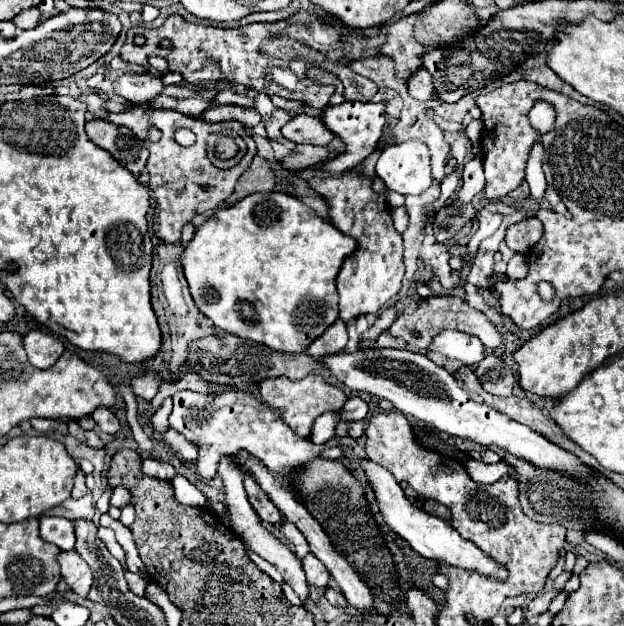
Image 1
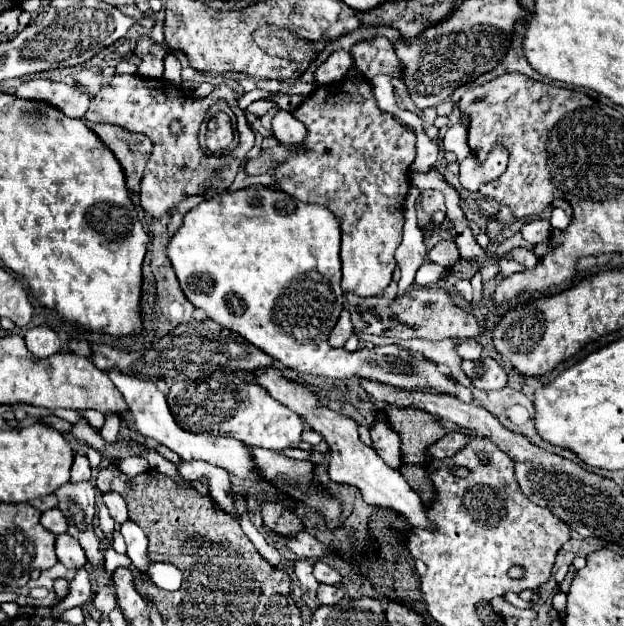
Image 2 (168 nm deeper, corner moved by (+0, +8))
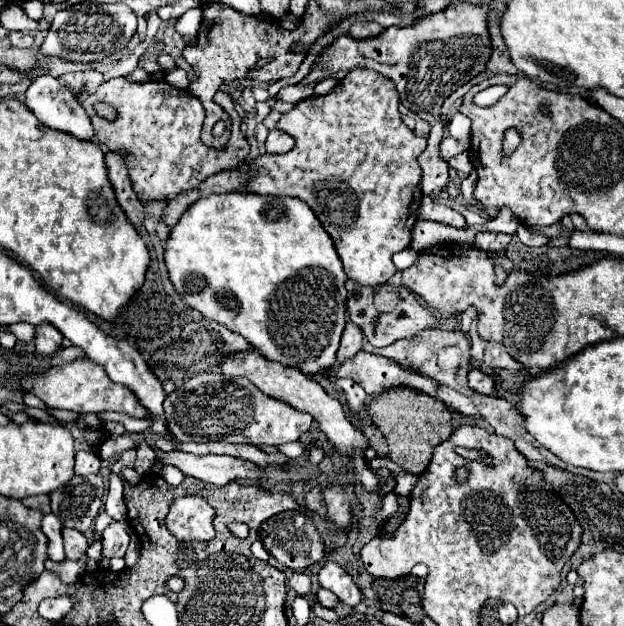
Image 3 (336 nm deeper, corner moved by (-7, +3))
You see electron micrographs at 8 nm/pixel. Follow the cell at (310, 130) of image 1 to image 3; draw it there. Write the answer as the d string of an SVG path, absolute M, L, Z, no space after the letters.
M272 129L268 139L266 139L266 151L268 153L286 153L290 151L294 145L292 137L280 129Z

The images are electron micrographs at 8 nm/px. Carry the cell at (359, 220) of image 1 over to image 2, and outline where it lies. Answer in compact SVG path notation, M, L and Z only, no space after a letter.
M343 78L339 82L333 82L333 84L327 84L327 86L319 86L315 88L295 110L293 110L293 116L297 120L301 120L307 128L307 138L299 144L301 150L297 152L291 152L283 162L279 162L275 168L273 168L273 186L277 190L283 190L287 192L289 196L293 198L299 198L301 202L317 202L317 204L323 204L327 206L333 216L337 216L339 224L341 224L341 264L343 264L343 280L341 280L341 286L343 290L351 290L351 292L357 292L357 296L379 296L383 294L383 290L389 286L391 282L391 274L397 266L393 254L397 250L397 246L401 244L401 228L403 228L403 204L405 204L405 196L409 192L409 166L411 162L415 160L415 132L409 130L405 124L401 124L391 112L383 112L377 102L375 102L375 96L373 96L373 86L367 78Z

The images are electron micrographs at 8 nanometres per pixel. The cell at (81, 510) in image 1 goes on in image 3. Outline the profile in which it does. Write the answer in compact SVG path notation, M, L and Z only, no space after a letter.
M38 495L38 497L26 497L26 499L22 499L22 503L24 503L26 507L40 509L42 513L50 513L50 497L46 497L46 495Z

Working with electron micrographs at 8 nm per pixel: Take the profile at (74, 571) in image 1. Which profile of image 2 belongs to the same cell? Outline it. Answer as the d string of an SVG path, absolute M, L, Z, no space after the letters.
M67 532L57 536L55 550L57 550L59 562L63 562L71 570L79 570L87 564L87 558L85 558L85 552L83 552L81 544L73 536L69 536Z

